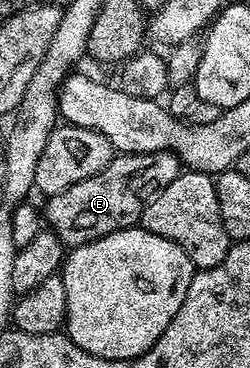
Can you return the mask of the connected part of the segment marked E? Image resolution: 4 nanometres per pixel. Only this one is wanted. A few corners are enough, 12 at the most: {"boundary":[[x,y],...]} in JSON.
{"boundary":[[172,152],[115,155],[45,201],[67,249],[141,221],[180,171]]}

